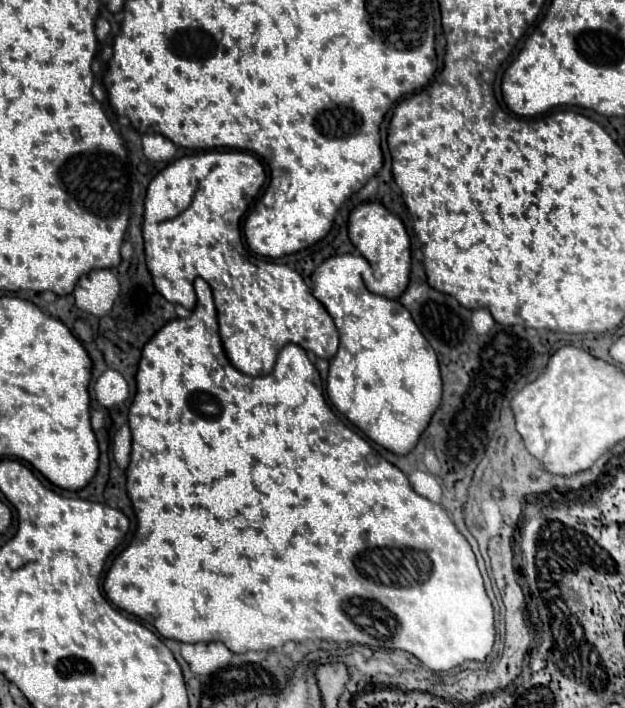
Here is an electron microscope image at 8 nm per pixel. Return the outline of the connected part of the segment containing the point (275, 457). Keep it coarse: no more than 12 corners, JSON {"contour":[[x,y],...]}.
{"contour":[[206,280],[142,350],[114,606],[432,672],[494,612],[440,504]]}

